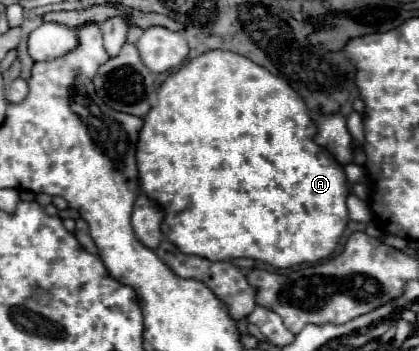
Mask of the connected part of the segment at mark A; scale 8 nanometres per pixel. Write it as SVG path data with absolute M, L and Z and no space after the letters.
M211 50L193 58L191 62L181 66L179 72L171 74L161 84L157 92L157 102L145 118L137 148L139 148L137 164L139 164L141 188L147 196L151 196L155 202L159 202L165 208L165 220L161 230L181 252L203 256L207 260L253 258L253 260L271 264L273 268L293 268L299 264L315 264L323 258L329 258L335 252L339 238L349 222L345 202L351 188L349 188L343 164L339 164L323 146L315 142L315 124L307 112L303 98L297 96L297 92L283 78L273 76L271 72L267 72L267 68L255 64L253 60L241 54Z

